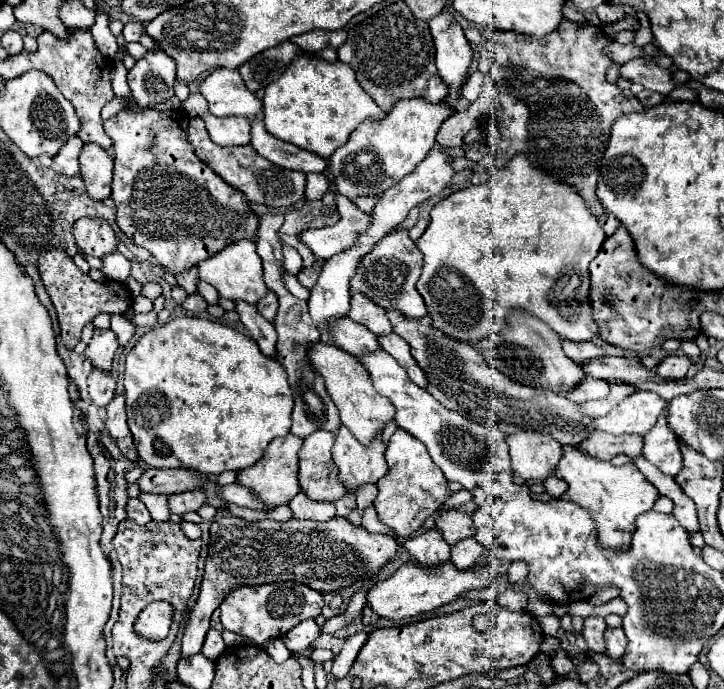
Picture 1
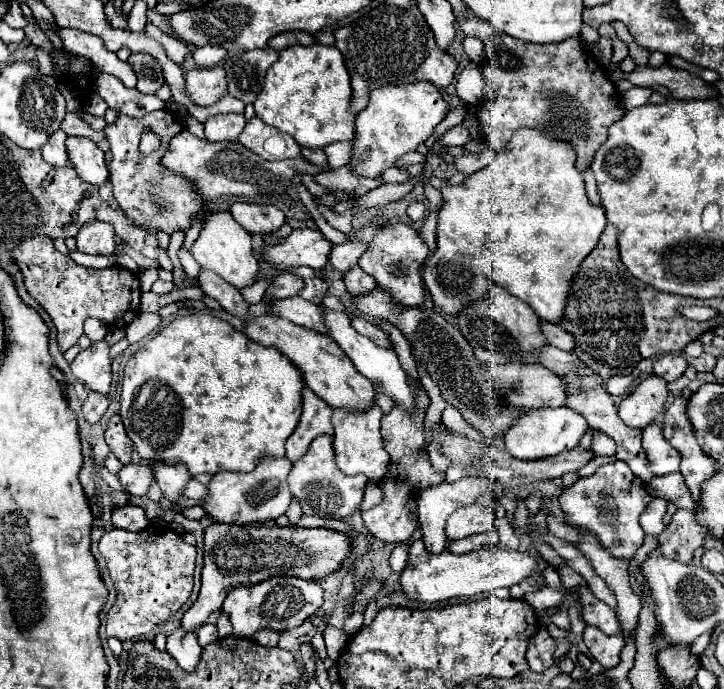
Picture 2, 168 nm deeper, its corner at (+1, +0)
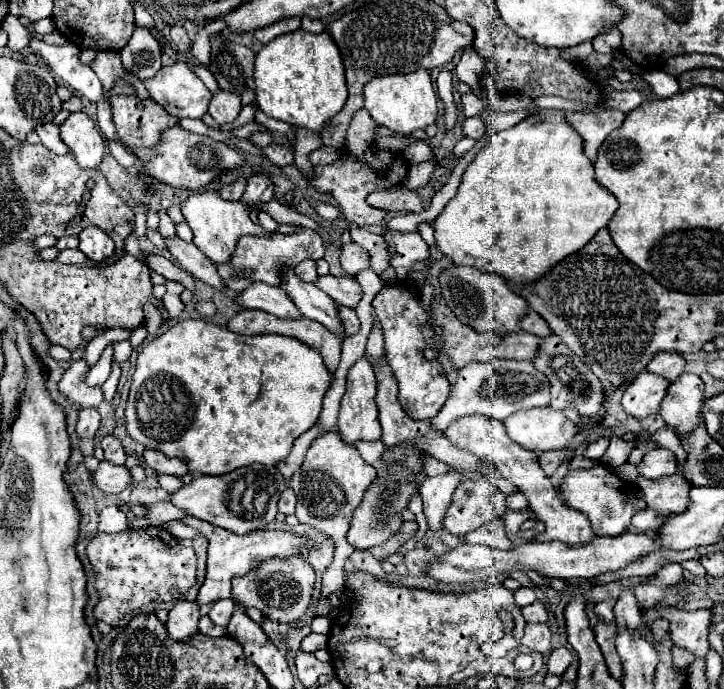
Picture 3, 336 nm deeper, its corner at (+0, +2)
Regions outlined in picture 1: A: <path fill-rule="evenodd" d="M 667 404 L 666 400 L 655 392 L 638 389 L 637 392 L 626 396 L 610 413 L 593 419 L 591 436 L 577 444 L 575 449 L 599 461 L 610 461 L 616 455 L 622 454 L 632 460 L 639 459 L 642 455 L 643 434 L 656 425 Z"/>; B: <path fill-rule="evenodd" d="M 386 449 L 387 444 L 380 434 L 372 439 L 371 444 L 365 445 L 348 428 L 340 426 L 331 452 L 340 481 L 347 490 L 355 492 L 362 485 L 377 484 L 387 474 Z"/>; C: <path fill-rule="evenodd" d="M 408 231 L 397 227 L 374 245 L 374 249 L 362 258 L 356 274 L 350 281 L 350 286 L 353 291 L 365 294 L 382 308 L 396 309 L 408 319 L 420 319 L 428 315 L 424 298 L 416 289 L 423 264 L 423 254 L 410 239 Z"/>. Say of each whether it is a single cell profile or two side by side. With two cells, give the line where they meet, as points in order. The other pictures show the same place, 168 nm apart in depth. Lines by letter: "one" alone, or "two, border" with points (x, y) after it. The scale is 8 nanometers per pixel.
A: two, border (593, 431), (601, 430), (613, 434), (635, 433), (642, 435)
B: one
C: one

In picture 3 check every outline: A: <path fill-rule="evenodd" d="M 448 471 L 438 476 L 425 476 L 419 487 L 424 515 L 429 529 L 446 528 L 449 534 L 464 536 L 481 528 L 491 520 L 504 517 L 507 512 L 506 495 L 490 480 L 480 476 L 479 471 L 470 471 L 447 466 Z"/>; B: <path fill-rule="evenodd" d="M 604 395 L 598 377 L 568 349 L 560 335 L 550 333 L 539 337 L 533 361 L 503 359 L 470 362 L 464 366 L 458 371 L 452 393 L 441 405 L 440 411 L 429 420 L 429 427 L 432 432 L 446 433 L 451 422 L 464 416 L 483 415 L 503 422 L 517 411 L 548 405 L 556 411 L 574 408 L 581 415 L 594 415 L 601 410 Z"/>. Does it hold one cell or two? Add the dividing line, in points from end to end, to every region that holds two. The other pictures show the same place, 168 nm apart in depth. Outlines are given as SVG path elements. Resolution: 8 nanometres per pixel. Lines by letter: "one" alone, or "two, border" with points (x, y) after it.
A: two, border (479, 477), (465, 480), (453, 492), (443, 516), (443, 526)
B: two, border (533, 361), (532, 364), (548, 380), (549, 404)

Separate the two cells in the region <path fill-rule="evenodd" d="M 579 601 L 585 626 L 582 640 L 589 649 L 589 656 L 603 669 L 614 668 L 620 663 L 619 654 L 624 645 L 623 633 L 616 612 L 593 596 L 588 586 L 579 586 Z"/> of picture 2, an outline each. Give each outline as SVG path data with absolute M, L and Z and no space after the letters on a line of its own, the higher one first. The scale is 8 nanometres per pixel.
M579 586L577 590L586 624L599 628L607 636L623 635L618 616L610 606L595 598L588 586Z
M587 624L582 634L582 640L589 649L589 656L603 669L614 668L620 663L619 654L624 645L623 635L607 636L599 628Z

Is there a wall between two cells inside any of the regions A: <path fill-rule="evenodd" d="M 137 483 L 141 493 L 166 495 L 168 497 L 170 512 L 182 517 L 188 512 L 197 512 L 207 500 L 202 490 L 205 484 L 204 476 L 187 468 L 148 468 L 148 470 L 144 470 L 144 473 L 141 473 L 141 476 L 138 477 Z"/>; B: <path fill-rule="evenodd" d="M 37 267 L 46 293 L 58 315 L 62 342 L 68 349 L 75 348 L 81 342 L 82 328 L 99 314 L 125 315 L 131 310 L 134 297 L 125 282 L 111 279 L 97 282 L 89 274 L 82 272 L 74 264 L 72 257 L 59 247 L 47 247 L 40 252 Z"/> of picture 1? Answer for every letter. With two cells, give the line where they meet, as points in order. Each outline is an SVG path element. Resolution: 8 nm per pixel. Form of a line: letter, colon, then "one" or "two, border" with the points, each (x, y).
A: two, border (201, 489), (194, 487), (190, 490), (176, 492), (168, 497)
B: one

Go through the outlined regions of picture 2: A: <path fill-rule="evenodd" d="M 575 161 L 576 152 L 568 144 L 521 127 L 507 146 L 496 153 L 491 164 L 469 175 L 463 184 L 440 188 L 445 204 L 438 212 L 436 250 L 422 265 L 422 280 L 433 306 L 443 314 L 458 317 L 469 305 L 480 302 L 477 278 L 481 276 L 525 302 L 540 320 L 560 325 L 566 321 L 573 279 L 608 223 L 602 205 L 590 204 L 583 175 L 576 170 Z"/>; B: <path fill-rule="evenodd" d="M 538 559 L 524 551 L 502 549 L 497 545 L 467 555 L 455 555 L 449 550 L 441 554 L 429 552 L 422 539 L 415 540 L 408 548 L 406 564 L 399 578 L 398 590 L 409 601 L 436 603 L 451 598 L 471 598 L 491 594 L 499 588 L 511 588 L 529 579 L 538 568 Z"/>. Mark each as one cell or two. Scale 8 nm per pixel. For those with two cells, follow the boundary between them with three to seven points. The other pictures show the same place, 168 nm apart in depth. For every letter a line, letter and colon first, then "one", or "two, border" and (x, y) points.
A: one
B: one

